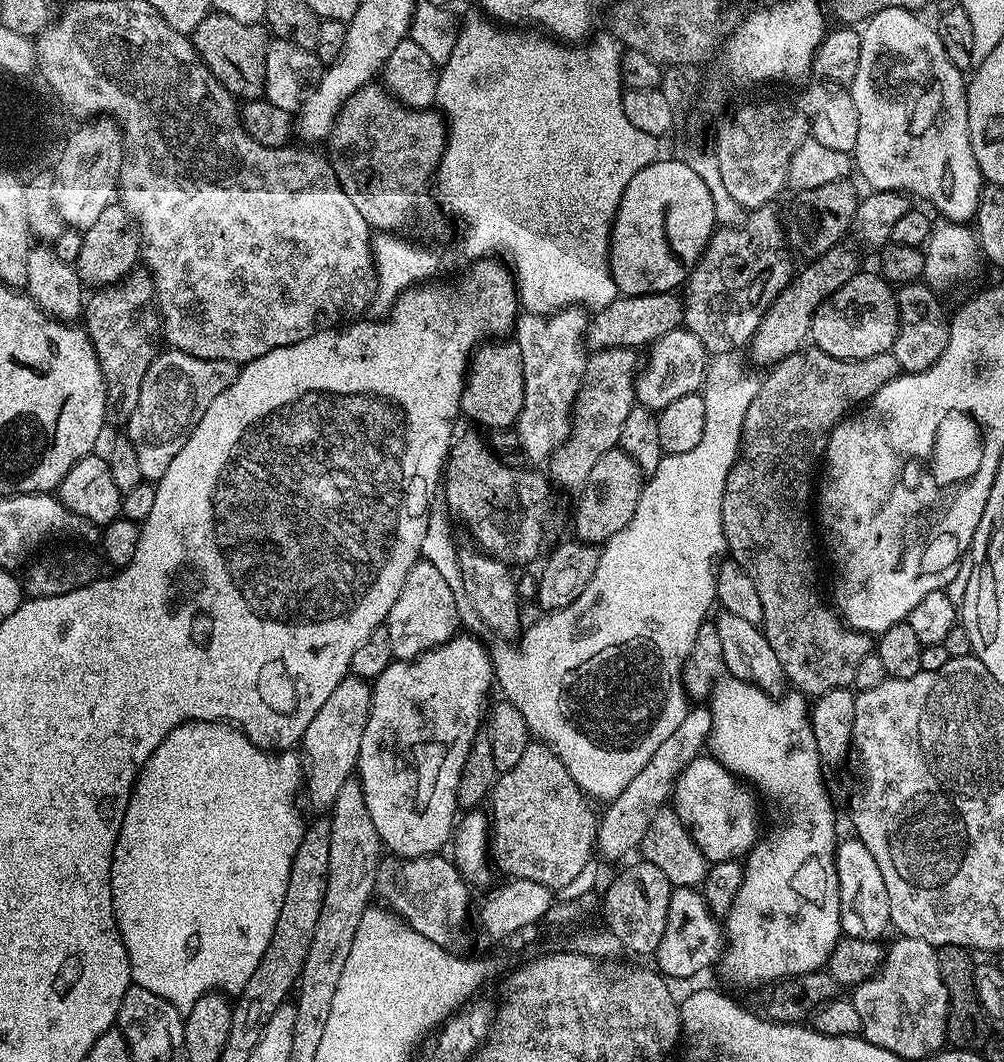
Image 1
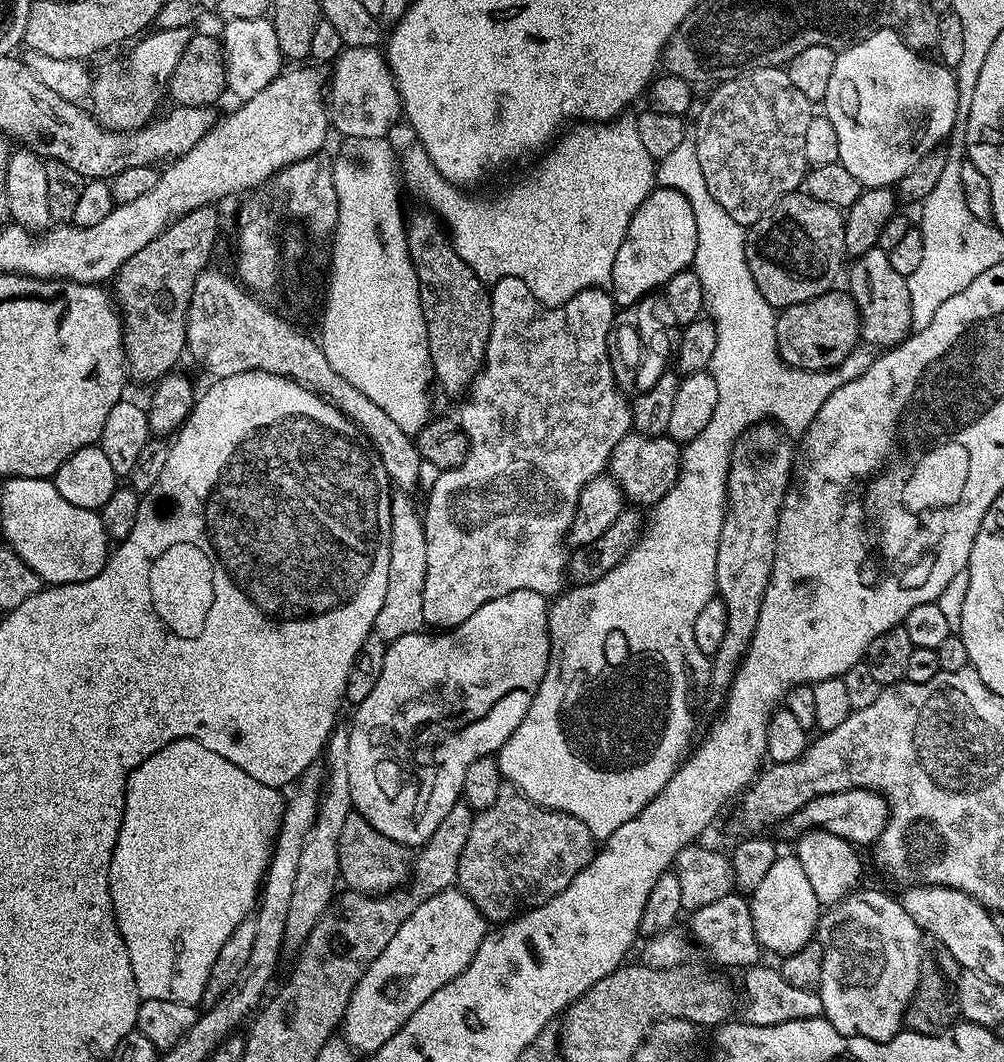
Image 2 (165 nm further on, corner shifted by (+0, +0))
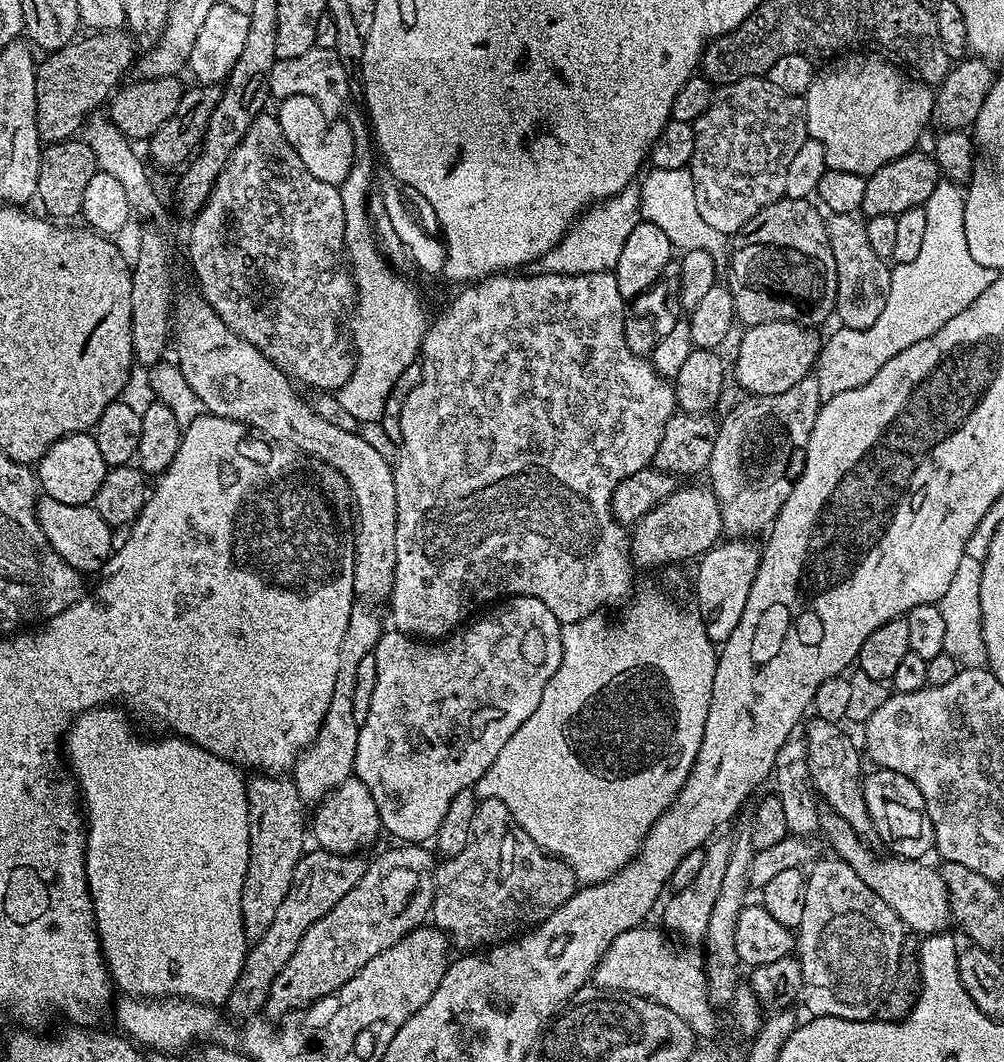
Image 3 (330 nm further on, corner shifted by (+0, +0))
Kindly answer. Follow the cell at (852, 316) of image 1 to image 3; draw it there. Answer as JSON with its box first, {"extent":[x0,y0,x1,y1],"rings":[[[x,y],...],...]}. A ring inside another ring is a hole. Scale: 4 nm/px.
{"extent":[736,322,822,396],"rings":[[[762,322],[743,329],[744,337],[736,348],[736,380],[745,393],[754,396],[786,394],[794,382],[802,382],[816,367],[822,347],[811,327],[794,322]]]}

